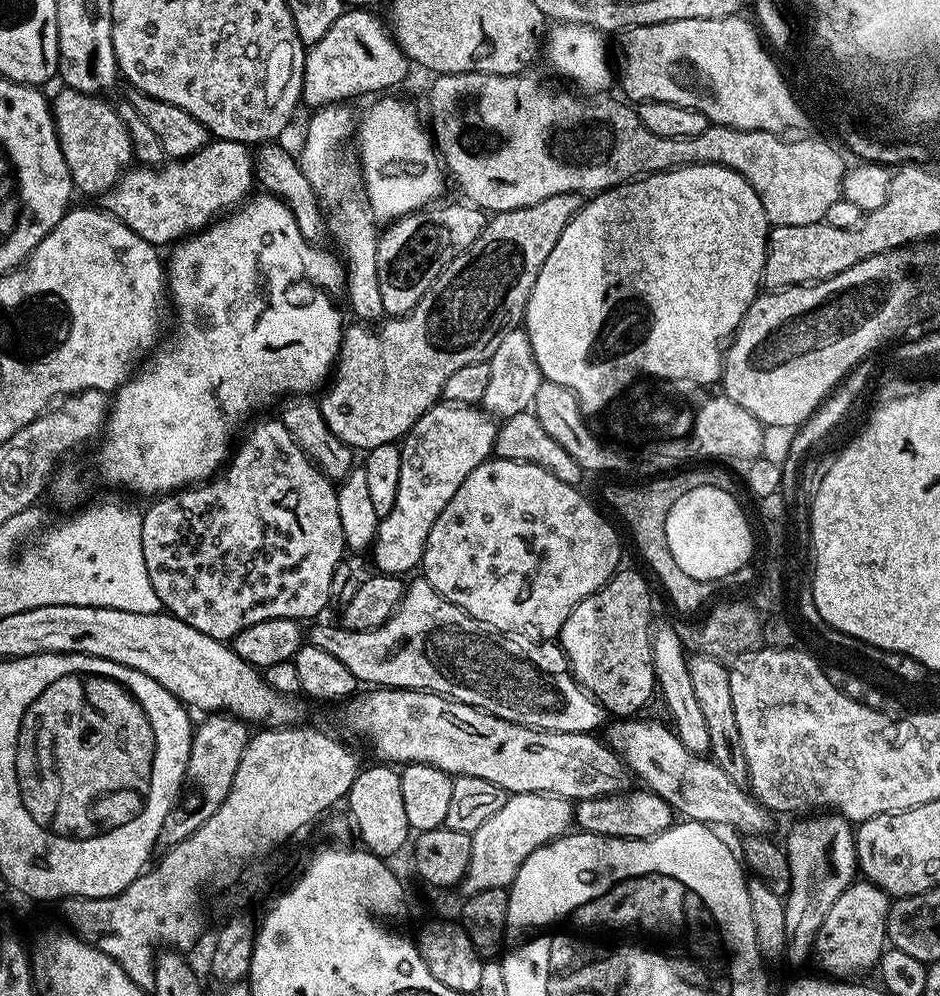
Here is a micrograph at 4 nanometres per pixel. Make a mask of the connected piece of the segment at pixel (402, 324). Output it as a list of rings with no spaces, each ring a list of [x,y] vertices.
[[[571,192],[542,198],[542,202],[534,202],[534,206],[495,213],[485,223],[482,234],[478,234],[471,246],[446,266],[438,283],[426,290],[406,315],[385,319],[375,330],[360,322],[353,323],[353,328],[352,325],[345,327],[334,379],[323,389],[324,397],[318,400],[326,426],[330,426],[330,430],[353,450],[403,441],[416,419],[441,399],[446,378],[460,367],[470,366],[470,362],[491,360],[502,338],[523,321],[530,290],[534,290],[534,282],[538,282],[538,270],[546,266],[550,250],[554,250],[558,238],[562,238],[562,230],[580,213],[581,207],[581,193]]]

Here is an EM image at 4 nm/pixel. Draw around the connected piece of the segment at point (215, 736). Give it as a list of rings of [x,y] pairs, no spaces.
[[[213,712],[203,717],[204,721],[195,725],[190,746],[188,769],[180,783],[180,795],[175,804],[162,818],[162,830],[158,841],[161,849],[167,850],[190,838],[202,822],[206,822],[222,806],[230,786],[234,786],[234,773],[238,771],[238,762],[246,754],[250,728],[240,717],[226,712]]]

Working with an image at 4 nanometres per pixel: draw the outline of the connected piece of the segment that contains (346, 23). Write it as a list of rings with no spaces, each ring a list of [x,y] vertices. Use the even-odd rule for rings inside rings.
[[[349,7],[321,40],[305,51],[300,99],[305,105],[309,104],[309,109],[352,102],[355,96],[384,94],[407,78],[408,55],[396,44],[389,25],[381,17],[380,20],[364,8]]]

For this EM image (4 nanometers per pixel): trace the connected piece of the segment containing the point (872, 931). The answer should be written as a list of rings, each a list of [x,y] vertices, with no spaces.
[[[860,878],[838,898],[834,898],[834,906],[830,906],[830,914],[822,922],[822,926],[816,935],[814,945],[815,951],[820,951],[820,964],[825,968],[827,975],[832,978],[860,978],[863,972],[868,972],[877,967],[880,963],[880,953],[884,951],[888,944],[888,910],[890,907],[890,897],[888,893],[882,891],[878,886],[874,886],[870,881]]]

